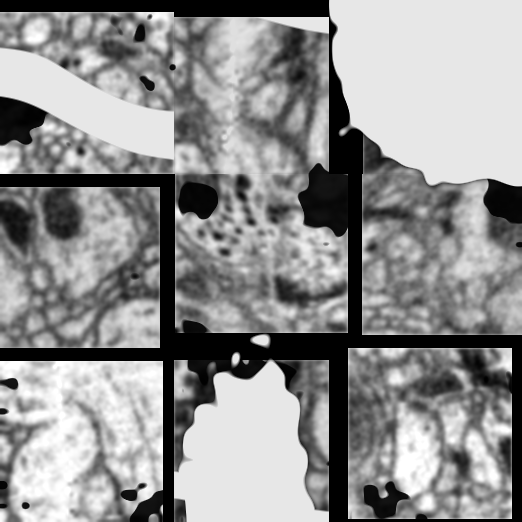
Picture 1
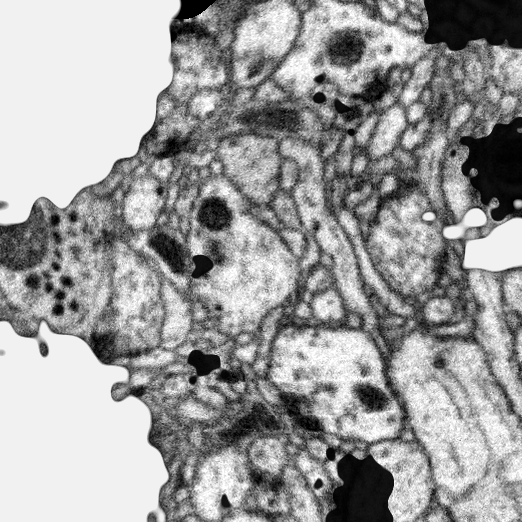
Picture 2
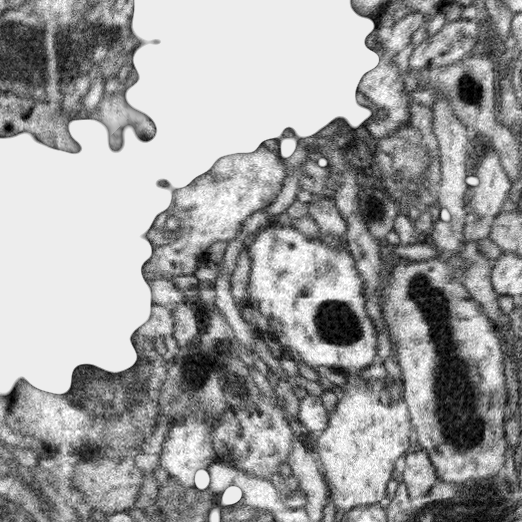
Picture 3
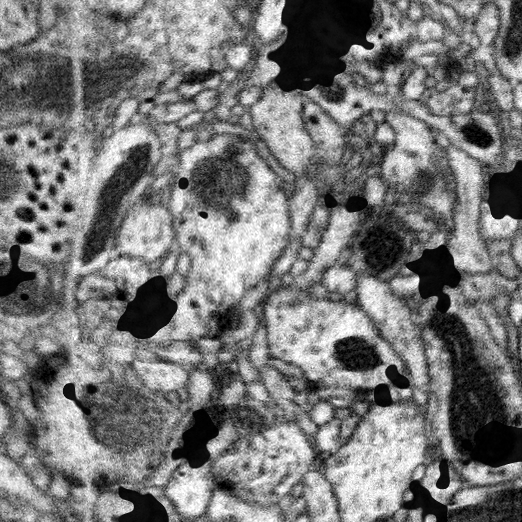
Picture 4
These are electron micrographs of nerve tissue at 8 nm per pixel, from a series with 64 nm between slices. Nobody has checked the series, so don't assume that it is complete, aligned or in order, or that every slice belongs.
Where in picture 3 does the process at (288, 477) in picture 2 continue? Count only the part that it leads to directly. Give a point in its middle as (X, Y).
(306, 466)

